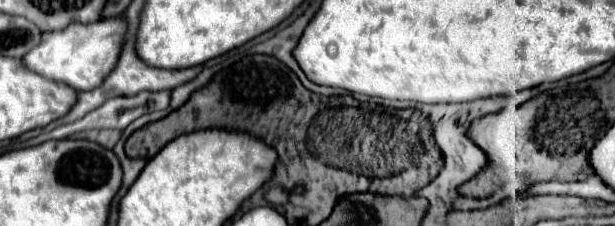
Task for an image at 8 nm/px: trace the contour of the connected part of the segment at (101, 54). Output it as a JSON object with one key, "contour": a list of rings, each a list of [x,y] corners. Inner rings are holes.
{"contour":[[[107,18],[93,24],[75,22],[67,26],[67,30],[43,32],[39,46],[35,46],[23,56],[23,64],[31,72],[47,80],[65,84],[73,88],[75,92],[91,90],[91,88],[97,88],[105,80],[105,76],[113,70],[119,50],[121,50],[123,34],[125,34],[125,24],[119,18]]]}

